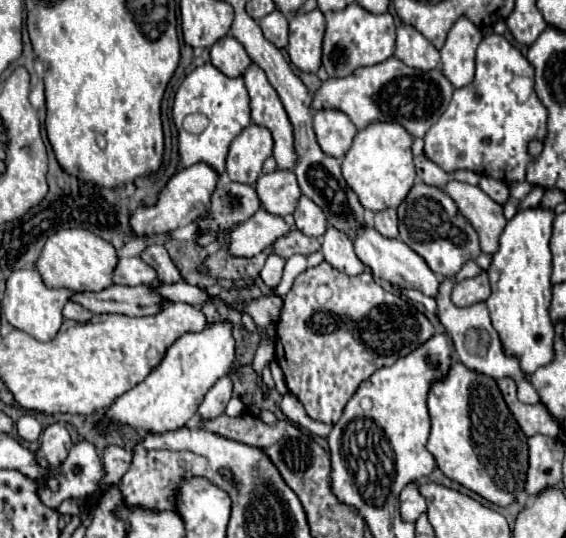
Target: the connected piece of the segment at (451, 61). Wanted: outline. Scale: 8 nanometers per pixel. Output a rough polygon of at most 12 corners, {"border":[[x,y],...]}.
{"border":[[467,16],[449,30],[441,70],[455,88],[473,82],[483,38]]}

